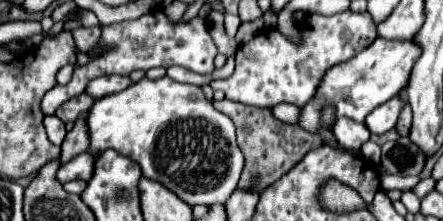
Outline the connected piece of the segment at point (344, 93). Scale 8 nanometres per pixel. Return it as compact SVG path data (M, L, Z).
M376 37L376 41L368 49L358 53L350 61L332 67L324 75L320 89L318 89L318 99L310 101L310 105L306 105L302 109L300 127L310 131L310 133L318 133L318 129L322 127L320 115L322 115L324 101L334 103L338 115L350 117L354 121L364 121L372 109L376 109L378 105L396 97L408 85L410 71L412 71L418 57L420 57L420 47L412 39L410 41L398 41L398 39Z

